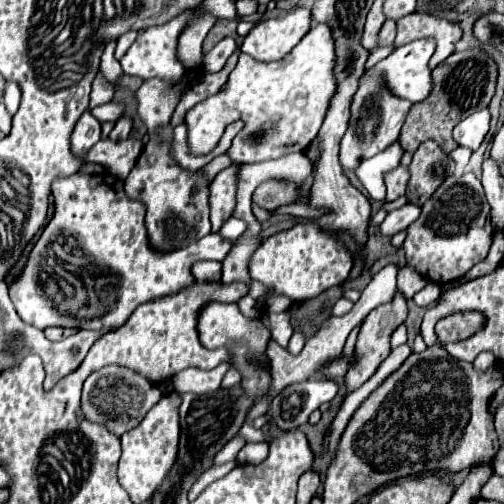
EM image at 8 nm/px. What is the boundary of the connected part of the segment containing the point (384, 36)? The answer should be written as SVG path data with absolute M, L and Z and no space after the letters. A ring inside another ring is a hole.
M387 19L379 32L378 46L382 47L392 44L396 37L396 31L396 22L391 19Z

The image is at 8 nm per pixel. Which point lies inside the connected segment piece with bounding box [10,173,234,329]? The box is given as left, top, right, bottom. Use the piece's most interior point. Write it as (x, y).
(92, 267)

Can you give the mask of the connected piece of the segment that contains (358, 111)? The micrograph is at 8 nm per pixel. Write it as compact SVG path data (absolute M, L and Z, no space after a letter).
M362 77L360 79L360 89L356 91L354 101L352 101L352 117L350 117L348 131L344 133L342 143L340 143L340 163L342 163L342 167L354 171L364 159L374 157L384 147L394 143L400 135L400 129L404 125L404 119L406 119L410 107L412 107L412 103L394 97L380 83L380 77L370 77L370 79Z

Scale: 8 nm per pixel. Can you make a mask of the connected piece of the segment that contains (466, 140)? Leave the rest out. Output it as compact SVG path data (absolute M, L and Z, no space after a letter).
M482 109L470 117L466 117L462 123L454 127L454 139L460 147L468 147L476 151L484 139L484 135L490 129L490 113L488 109Z

